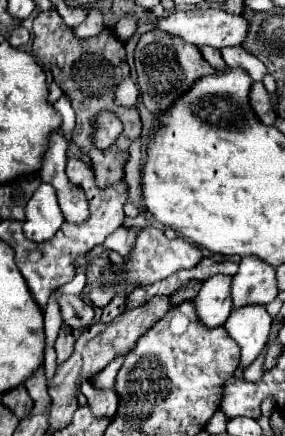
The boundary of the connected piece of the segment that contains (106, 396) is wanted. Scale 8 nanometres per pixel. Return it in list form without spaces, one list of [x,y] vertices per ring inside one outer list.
[[[80,384],[80,386],[82,394],[92,404],[94,416],[108,416],[112,420],[118,406],[118,394],[114,390],[94,390],[90,384]]]

